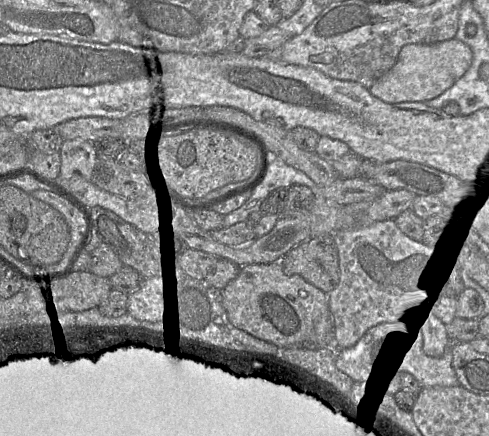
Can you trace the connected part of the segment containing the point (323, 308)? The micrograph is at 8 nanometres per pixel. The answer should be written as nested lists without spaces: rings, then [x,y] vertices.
[[[280,261],[240,267],[238,275],[222,289],[222,304],[235,327],[278,347],[301,347],[315,332],[315,320],[330,311],[327,293],[300,275],[286,275]]]

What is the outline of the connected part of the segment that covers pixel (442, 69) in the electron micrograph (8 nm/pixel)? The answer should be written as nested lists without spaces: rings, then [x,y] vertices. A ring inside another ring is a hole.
[[[457,37],[434,44],[408,44],[401,48],[394,66],[376,79],[369,90],[375,97],[391,104],[429,101],[453,86],[468,71],[472,60],[472,49]]]

